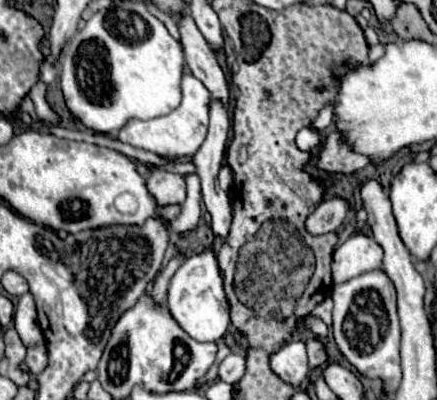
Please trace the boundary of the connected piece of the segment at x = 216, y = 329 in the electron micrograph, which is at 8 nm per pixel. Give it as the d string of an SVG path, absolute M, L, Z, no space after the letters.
M203 251L201 255L191 255L173 275L169 291L167 291L167 305L171 315L177 323L197 341L219 341L225 337L231 317L229 317L229 301L225 297L221 271L217 259L211 251Z

